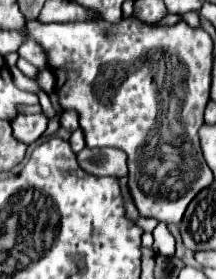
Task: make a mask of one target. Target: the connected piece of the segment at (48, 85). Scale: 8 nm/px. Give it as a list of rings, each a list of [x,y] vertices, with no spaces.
[[[46,69],[46,71],[40,71],[38,75],[38,83],[40,87],[46,91],[46,93],[52,93],[56,89],[56,78],[52,69]]]

